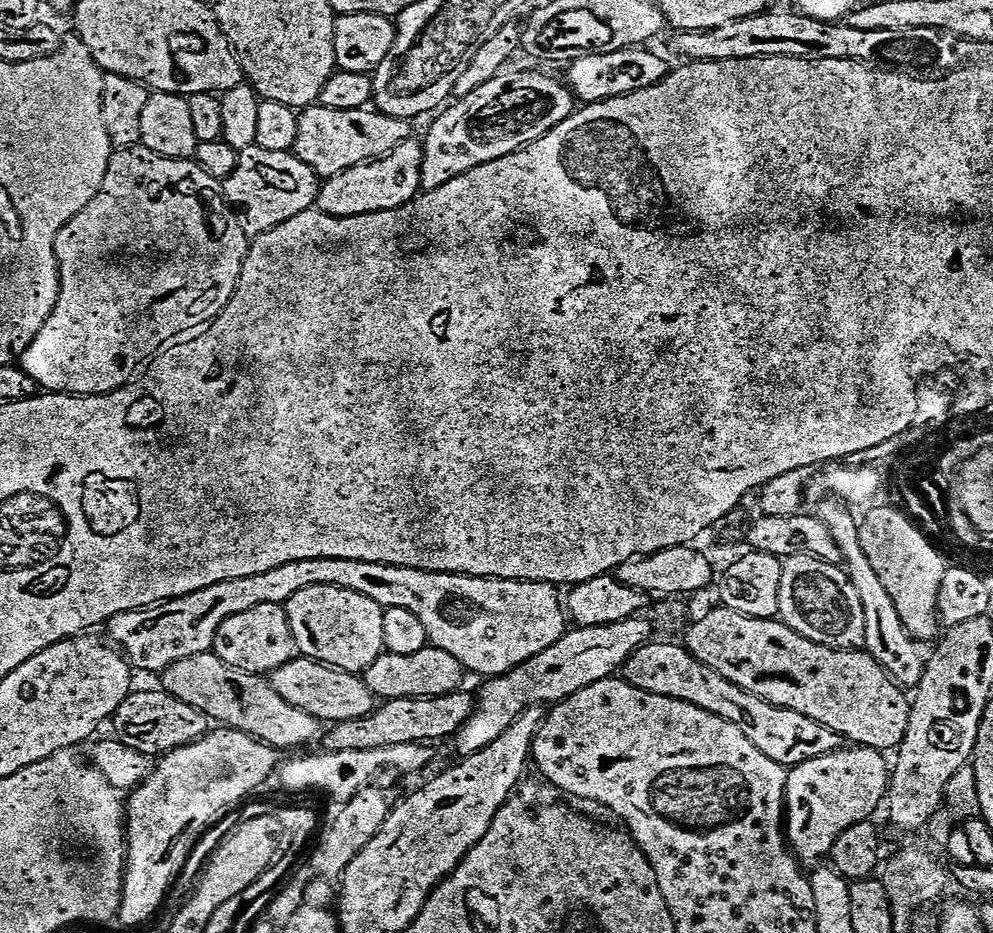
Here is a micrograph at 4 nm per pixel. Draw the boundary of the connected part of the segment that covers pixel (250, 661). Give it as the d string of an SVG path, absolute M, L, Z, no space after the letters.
M259 604L226 618L216 631L214 655L243 672L270 674L275 668L282 667L294 656L292 631L285 605Z

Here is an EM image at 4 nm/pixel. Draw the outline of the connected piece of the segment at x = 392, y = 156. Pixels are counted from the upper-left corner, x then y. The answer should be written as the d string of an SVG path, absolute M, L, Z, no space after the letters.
M419 139L402 142L382 158L358 162L358 166L350 166L350 170L327 177L321 183L315 207L331 216L358 216L401 208L421 195L420 171L423 161L424 150Z

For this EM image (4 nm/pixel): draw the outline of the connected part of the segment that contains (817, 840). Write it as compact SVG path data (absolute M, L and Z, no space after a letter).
M841 746L835 751L810 758L795 765L788 772L786 793L786 840L793 849L804 844L808 856L827 857L839 835L856 823L871 821L879 813L880 803L888 793L890 779L889 761L884 761L885 753L878 748L863 746Z

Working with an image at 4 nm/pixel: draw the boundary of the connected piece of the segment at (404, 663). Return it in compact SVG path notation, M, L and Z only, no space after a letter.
M426 647L416 654L394 654L385 651L383 656L368 667L362 674L364 685L372 691L373 697L381 701L423 700L430 696L441 696L461 691L460 684L466 677L466 670L454 654L446 654L441 648Z

